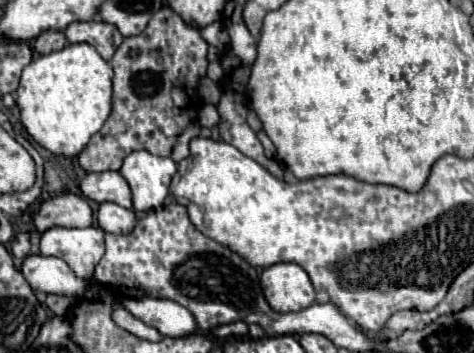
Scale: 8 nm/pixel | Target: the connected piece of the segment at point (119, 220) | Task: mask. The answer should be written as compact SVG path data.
M104 202L100 204L98 210L98 224L104 232L112 232L112 234L130 234L130 230L134 230L134 222L138 222L134 210L112 204L112 202Z

